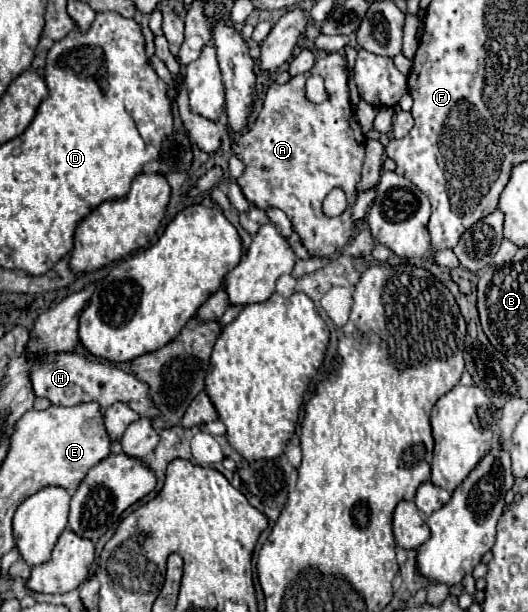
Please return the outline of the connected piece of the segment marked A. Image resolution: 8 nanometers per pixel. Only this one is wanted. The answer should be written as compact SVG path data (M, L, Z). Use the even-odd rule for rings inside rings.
M330 52L310 72L290 78L286 84L274 82L266 92L254 126L234 144L234 154L246 166L236 182L252 204L248 212L240 214L242 228L254 236L262 224L270 222L268 210L280 208L312 256L334 256L354 234L350 212L358 198L356 184L364 162L364 144L366 138L350 104L350 74L342 54ZM314 74L324 78L328 94L320 104L310 102L304 94L306 80ZM332 188L342 188L348 200L348 208L338 218L328 218L322 212L322 200Z

